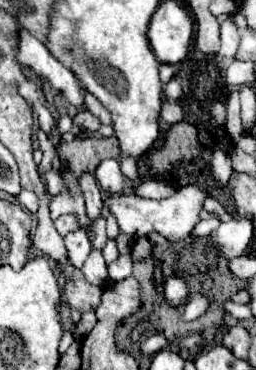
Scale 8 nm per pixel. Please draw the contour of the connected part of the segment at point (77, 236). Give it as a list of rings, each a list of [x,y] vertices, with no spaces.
[[[83,229],[73,231],[69,235],[65,235],[65,247],[67,247],[67,255],[69,255],[69,263],[73,267],[81,267],[85,263],[85,259],[91,253],[91,243],[87,239],[87,233]]]

